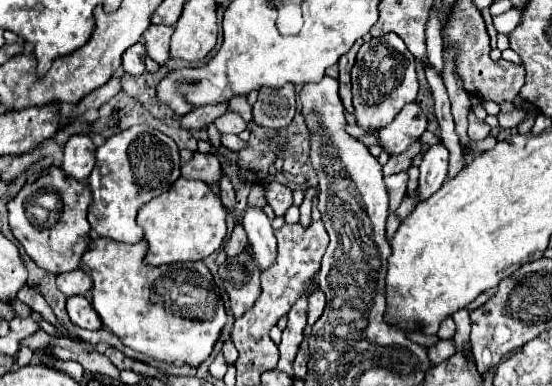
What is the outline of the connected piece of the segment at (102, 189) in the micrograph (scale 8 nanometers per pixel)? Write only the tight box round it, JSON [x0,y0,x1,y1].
[88,125,180,243]

